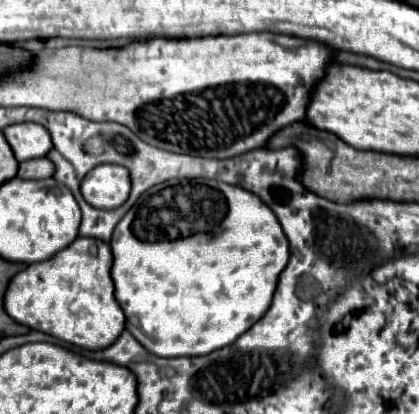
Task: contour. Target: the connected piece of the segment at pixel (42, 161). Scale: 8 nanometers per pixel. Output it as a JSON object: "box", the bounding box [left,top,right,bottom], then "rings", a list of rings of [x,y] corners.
{"box":[18,158,54,178],"rings":[[[34,158],[20,162],[18,178],[50,178],[54,174],[54,164],[48,158]]]}

